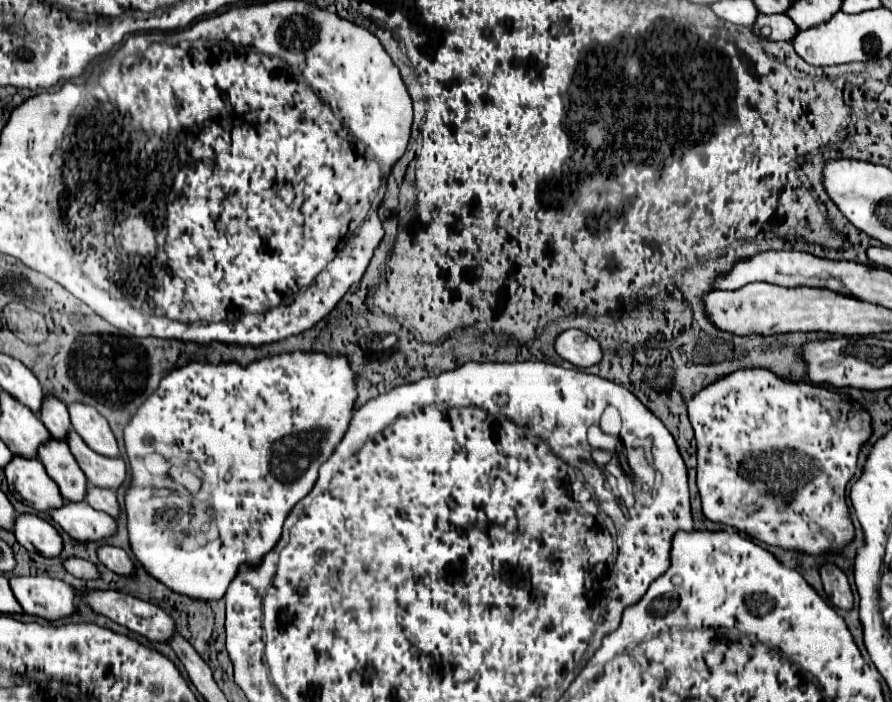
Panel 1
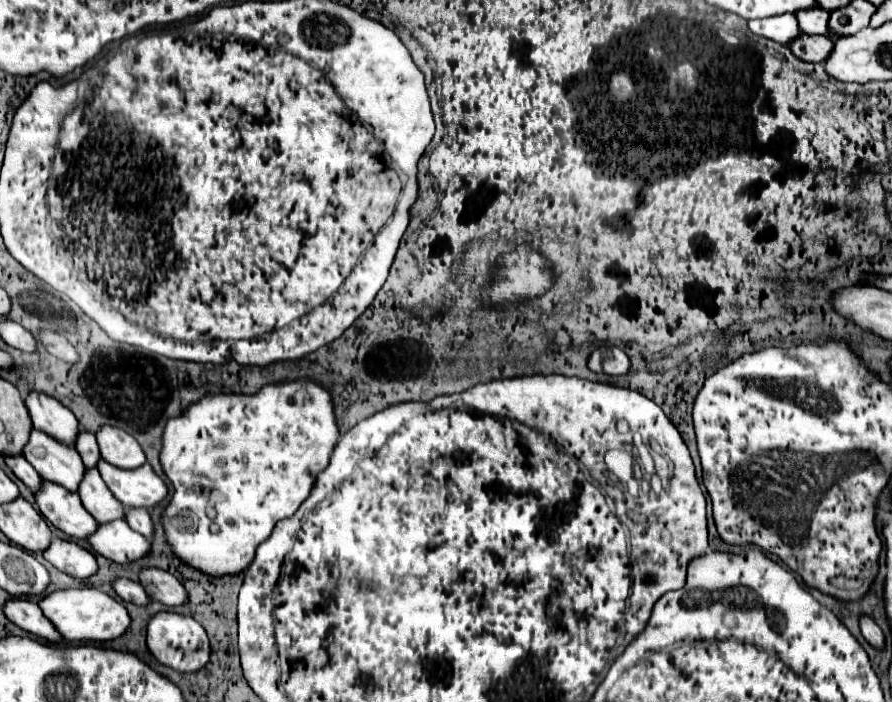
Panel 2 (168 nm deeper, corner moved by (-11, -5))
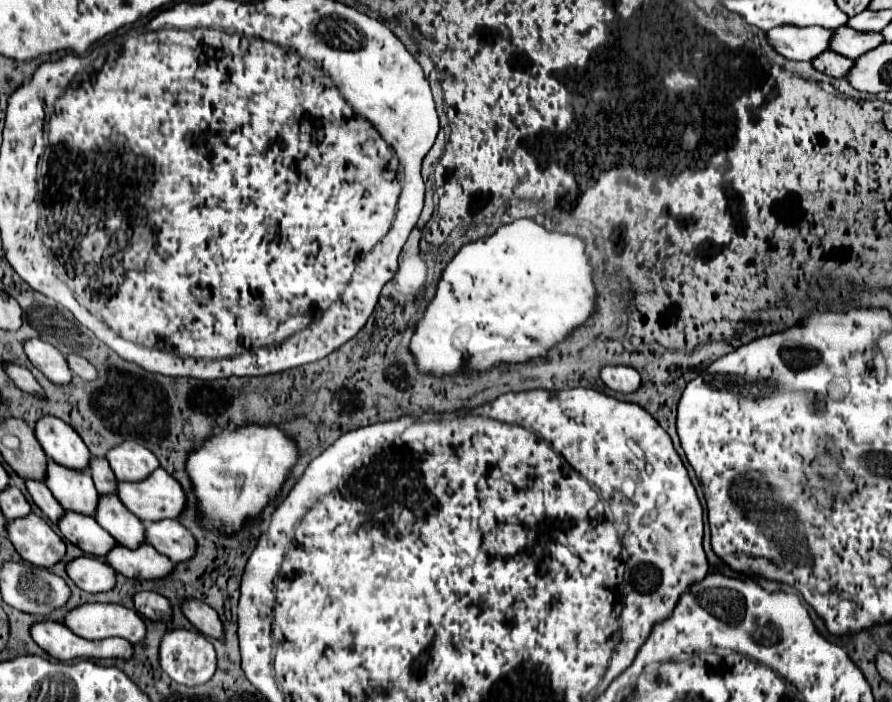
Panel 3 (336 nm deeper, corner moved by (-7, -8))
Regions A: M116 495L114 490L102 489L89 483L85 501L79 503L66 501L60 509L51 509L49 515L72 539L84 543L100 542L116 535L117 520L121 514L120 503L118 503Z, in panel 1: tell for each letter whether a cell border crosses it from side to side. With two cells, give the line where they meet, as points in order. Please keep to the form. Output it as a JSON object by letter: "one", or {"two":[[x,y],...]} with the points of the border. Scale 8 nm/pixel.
{"A":{"two":[[84,501],[93,508],[107,512],[117,519]]}}

